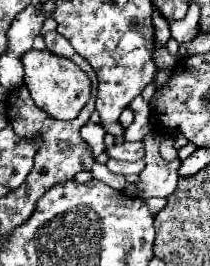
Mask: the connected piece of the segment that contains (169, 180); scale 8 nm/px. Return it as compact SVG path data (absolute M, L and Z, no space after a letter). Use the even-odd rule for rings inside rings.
M146 135L142 139L146 155L146 167L140 173L138 179L138 197L146 199L146 197L168 197L172 195L172 191L176 189L176 181L178 181L178 169L182 165L182 161L176 157L174 161L166 161L160 157L160 153L156 151L156 137L154 135Z

